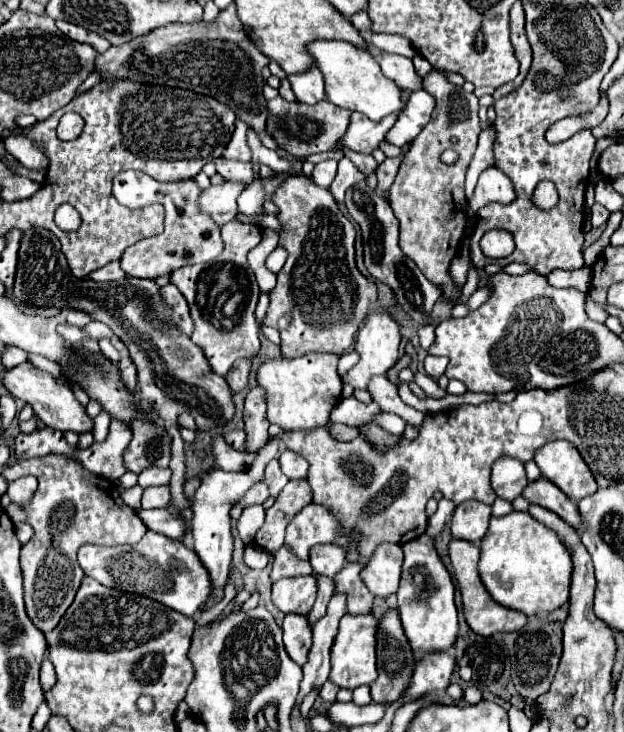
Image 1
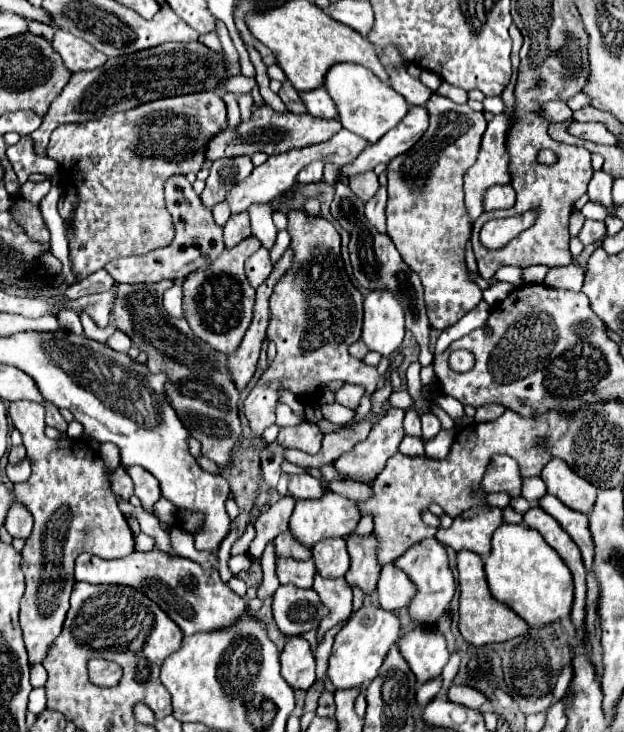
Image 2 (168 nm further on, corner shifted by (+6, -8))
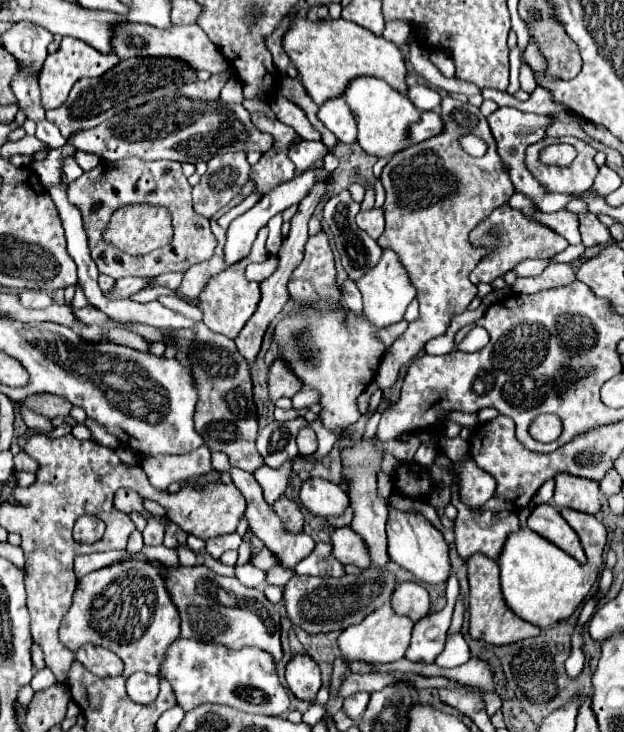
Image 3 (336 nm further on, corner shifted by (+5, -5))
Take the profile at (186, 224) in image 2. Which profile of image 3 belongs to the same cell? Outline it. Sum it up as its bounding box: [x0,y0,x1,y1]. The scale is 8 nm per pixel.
[67,157,215,279]

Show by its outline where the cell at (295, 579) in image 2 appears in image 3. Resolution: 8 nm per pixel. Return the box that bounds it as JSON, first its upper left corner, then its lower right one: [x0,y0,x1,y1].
[213,453,315,569]

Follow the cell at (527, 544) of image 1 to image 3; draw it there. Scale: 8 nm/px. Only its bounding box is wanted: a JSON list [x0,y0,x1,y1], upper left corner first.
[497,509,607,629]

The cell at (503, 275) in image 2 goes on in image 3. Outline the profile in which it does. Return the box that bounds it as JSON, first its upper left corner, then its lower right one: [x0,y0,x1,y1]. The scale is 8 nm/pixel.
[515,259,549,277]

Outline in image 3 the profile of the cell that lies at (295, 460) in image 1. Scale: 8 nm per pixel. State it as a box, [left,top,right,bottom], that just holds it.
[299,477,349,519]

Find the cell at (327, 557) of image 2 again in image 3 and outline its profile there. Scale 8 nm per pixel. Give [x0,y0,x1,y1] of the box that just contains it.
[331,527,371,569]

